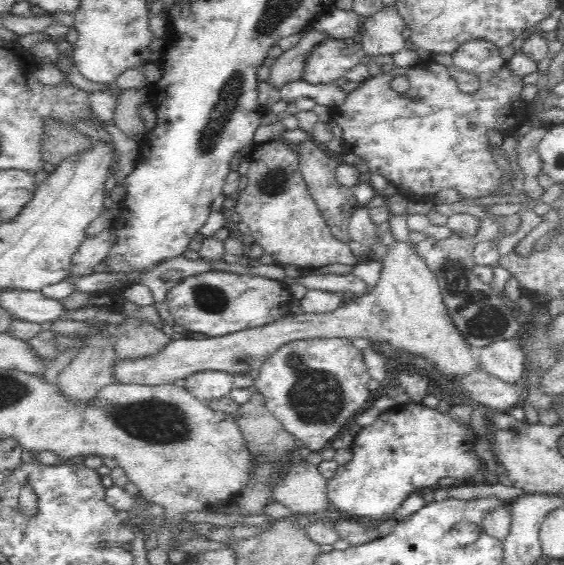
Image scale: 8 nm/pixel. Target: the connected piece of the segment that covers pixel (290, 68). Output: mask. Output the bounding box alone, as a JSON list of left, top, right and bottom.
[267,28,329,89]

